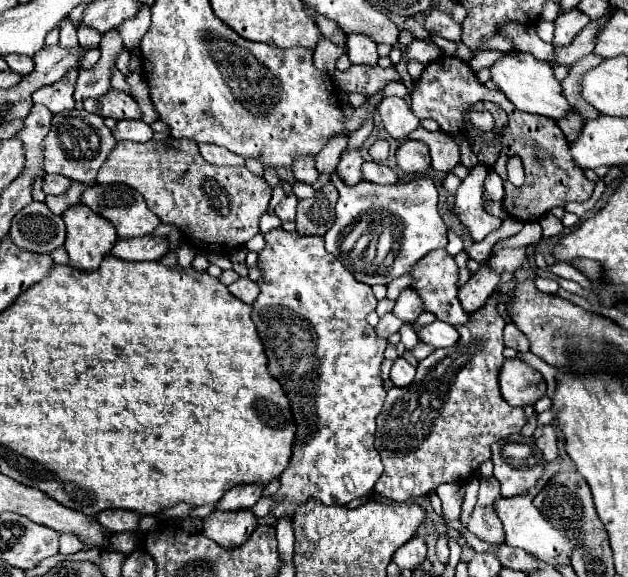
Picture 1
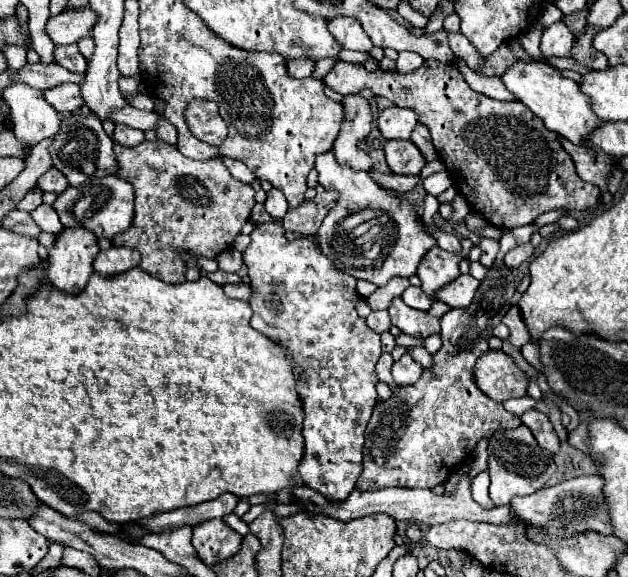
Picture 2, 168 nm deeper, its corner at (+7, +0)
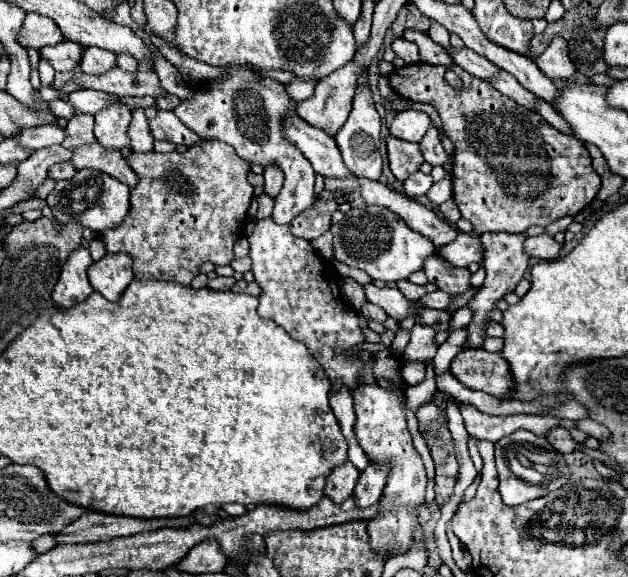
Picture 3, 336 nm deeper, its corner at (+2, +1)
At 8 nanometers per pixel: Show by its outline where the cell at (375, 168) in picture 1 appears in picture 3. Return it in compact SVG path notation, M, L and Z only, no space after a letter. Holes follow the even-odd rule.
M416 171L414 175L410 175L406 181L404 181L404 191L408 197L420 197L420 195L426 195L428 189L432 187L432 175L424 175L422 171Z

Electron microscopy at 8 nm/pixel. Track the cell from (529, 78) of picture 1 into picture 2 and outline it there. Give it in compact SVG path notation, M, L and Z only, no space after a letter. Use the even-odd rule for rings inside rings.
M519 60L511 68L507 68L507 72L501 76L501 82L511 94L517 96L519 102L523 102L535 116L539 116L549 130L565 136L575 144L587 140L589 132L603 124L603 120L591 112L589 98L579 90L579 84L563 78L559 70L555 70L547 62Z

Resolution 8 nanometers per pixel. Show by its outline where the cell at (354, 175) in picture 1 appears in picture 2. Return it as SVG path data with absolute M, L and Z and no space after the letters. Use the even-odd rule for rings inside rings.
M353 94L353 96L345 96L343 106L345 106L345 122L339 132L339 138L335 140L333 154L339 160L339 164L349 166L355 172L369 170L371 160L359 148L361 140L365 140L371 132L369 102L359 94Z

